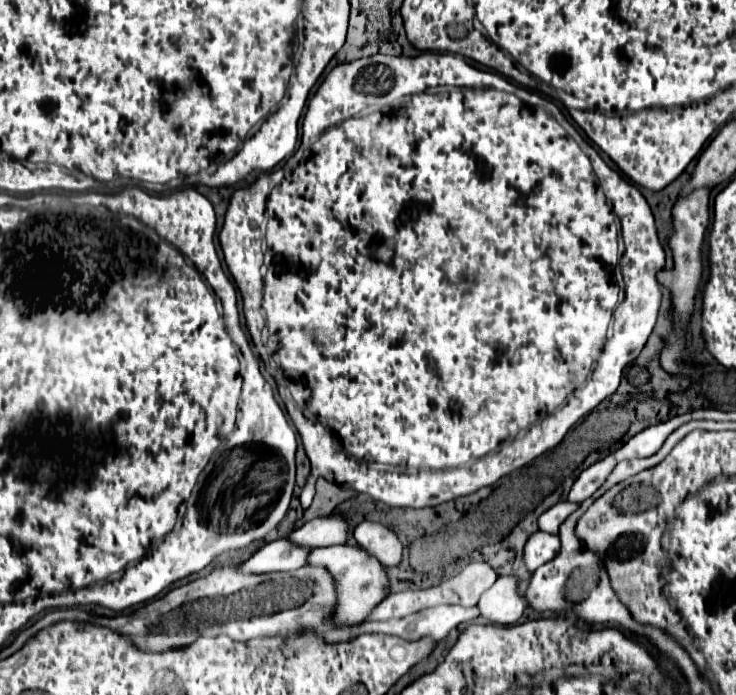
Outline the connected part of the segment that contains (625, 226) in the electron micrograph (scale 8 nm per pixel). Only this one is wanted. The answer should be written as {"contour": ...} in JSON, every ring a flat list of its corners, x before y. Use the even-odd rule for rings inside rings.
{"contour":[[377,53,351,63,341,63,325,75,323,83,307,105,301,145,287,163,287,177,283,177,283,181,271,191,271,185,275,185,277,179,269,177,269,173,261,173,251,185,237,189,231,195,223,227,219,231,219,243,225,255,225,263,243,297,245,325,255,343,255,352,274,377,277,391,301,435,305,453,311,461,311,475,299,497,303,509,307,509,313,501,317,477,325,477,331,483,359,493,367,493,373,499,387,503,389,507,433,507,493,485,501,477,559,445,575,421,579,421,605,397,617,391,623,369,633,363,645,347,647,337,655,327,661,303,661,291,655,275,665,267,665,251,659,243,653,213,645,197,633,183,613,171,587,139,583,148,584,140,576,136,572,127,557,123,555,117,549,115,543,107,525,103,515,95,515,89,514,83,499,73,476,69,467,64,463,56,452,53,423,53,417,57,391,57],[443,85,455,89,425,93,425,89],[397,101,401,103,393,107,393,113,389,109,387,113,377,115,377,119,373,115,359,117,359,113,371,105,385,107],[517,125,519,155,517,149,513,149,517,147,513,145,513,127],[597,177,603,181,605,195,613,203,615,213,607,205],[617,235,623,237,625,243,623,256,619,255,619,247,617,251],[265,241,271,253,273,275,265,275,264,279,262,274,259,275,259,267,264,264],[620,259,624,289,619,288,615,279,615,273,619,273],[467,461,473,465,469,465,469,471,459,473,459,465],[375,463,381,467,389,465,393,469,387,471,369,467]]}

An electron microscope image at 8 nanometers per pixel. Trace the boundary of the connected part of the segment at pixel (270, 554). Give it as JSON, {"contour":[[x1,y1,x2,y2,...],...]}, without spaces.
{"contour":[[277,539,271,543,265,543,249,561,247,571,249,573,271,573,271,571,295,571,305,565,307,553,311,549,291,545,287,539]]}

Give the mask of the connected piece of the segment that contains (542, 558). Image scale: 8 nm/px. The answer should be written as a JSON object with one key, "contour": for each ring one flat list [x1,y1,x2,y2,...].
{"contour":[[535,531,525,543,527,569,533,573,539,565,551,561,557,551,559,551,559,535]]}

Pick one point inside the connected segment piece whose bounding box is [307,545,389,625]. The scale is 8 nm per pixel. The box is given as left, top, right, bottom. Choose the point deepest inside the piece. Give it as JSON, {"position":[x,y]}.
{"position":[361,580]}

